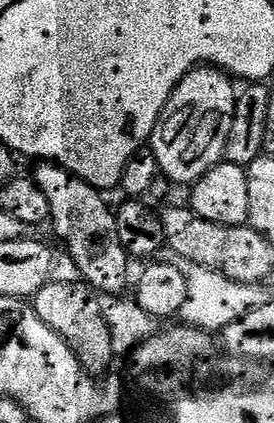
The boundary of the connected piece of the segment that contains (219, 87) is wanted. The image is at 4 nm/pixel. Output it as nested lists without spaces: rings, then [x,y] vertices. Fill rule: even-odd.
[[[203,66],[192,69],[176,86],[148,141],[159,173],[165,179],[167,176],[174,184],[193,186],[208,170],[223,163],[228,130],[232,130],[234,117],[236,91],[233,83],[235,81],[221,68]]]

